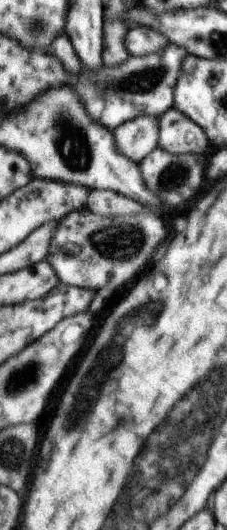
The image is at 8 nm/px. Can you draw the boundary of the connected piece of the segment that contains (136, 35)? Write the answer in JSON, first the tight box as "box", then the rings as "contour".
{"box":[124,26,168,57],"contour":[[[135,26],[130,28],[124,39],[124,48],[129,56],[143,57],[154,53],[161,54],[168,45],[166,37],[158,31]]]}

